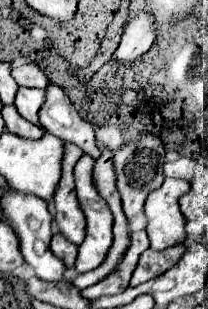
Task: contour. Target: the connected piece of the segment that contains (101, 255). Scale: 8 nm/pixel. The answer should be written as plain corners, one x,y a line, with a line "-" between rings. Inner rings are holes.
82,154
80,160
74,166
74,178
76,178
76,194
78,194
78,202
80,208
84,212
84,216
88,218
88,230
86,230
86,238
78,248
78,260
76,260
76,274
94,270
98,264
102,264
102,260
106,258
106,252
112,244
112,216
110,210
106,208
106,202
98,196
98,192
94,192
94,184
90,184
90,168
94,166
94,158
88,154

